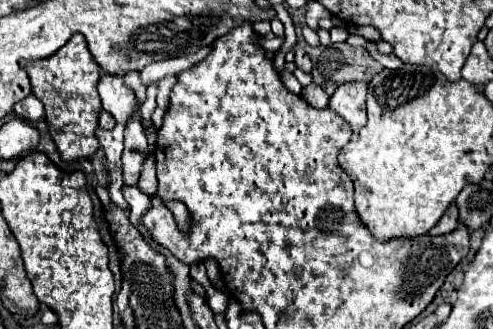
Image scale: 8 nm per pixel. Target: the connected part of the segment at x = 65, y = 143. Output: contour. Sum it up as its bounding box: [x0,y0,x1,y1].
[21,34,101,162]

